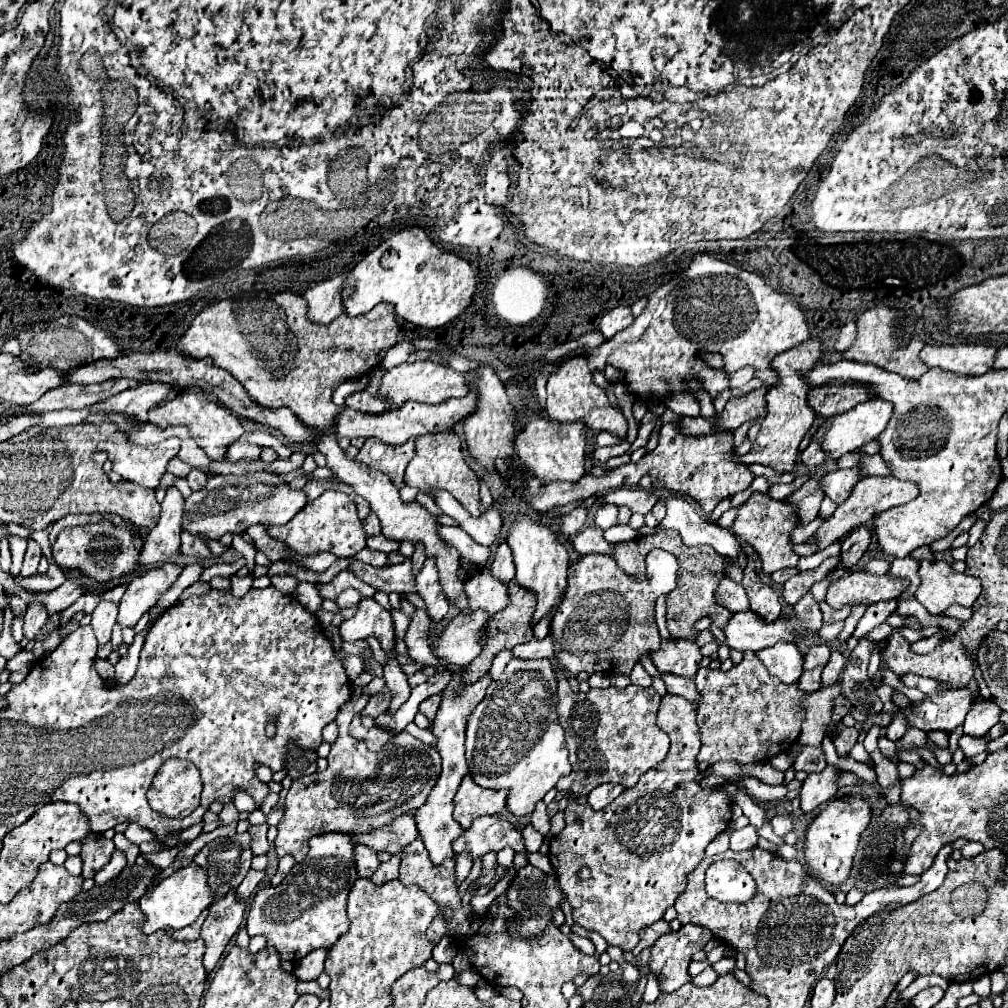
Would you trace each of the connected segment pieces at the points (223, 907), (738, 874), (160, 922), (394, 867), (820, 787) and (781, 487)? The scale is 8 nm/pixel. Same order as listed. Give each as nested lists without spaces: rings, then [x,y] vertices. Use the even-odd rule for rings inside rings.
[[[230,891],[230,895],[226,895],[224,899],[220,899],[220,903],[214,903],[210,907],[210,913],[200,933],[202,941],[206,943],[206,953],[202,961],[208,973],[214,971],[228,941],[240,929],[242,915],[244,915],[244,901],[238,901],[234,891]]]
[[[721,860],[706,871],[706,893],[718,901],[744,903],[756,893],[756,883],[738,862]]]
[[[190,863],[188,867],[170,875],[168,879],[162,879],[150,893],[140,897],[138,907],[146,915],[142,933],[150,935],[156,931],[166,931],[166,929],[184,929],[186,925],[198,919],[198,915],[210,905],[210,901],[212,901],[212,891],[206,885],[204,873],[200,871],[200,867]]]
[[[392,855],[390,857],[390,861],[386,861],[386,863],[380,863],[380,867],[376,869],[376,873],[372,875],[372,883],[376,885],[384,885],[384,883],[388,883],[390,879],[398,879],[398,865],[400,865],[400,859],[398,859],[398,855]]]
[[[826,767],[822,773],[810,773],[800,789],[800,807],[804,813],[812,813],[816,807],[826,803],[830,797],[836,795],[838,771],[834,767]]]
[[[810,474],[798,476],[798,479],[794,481],[794,483],[790,483],[790,485],[784,485],[784,483],[776,483],[776,485],[772,485],[770,489],[768,489],[768,495],[772,497],[772,499],[786,499],[794,489],[798,489],[800,485],[803,485],[809,478]]]

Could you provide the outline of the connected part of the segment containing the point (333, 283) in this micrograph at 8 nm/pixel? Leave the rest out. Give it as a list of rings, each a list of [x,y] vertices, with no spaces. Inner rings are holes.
[[[342,273],[334,279],[328,279],[324,283],[318,283],[302,295],[308,303],[308,319],[312,323],[328,325],[342,313],[340,311],[340,297],[336,295],[336,289],[344,281],[344,275],[346,273]]]

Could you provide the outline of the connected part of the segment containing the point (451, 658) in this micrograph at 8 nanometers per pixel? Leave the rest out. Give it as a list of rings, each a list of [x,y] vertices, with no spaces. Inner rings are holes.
[[[482,611],[452,617],[444,631],[432,641],[432,655],[452,667],[466,667],[480,655],[480,639],[484,639],[484,623],[488,619]]]

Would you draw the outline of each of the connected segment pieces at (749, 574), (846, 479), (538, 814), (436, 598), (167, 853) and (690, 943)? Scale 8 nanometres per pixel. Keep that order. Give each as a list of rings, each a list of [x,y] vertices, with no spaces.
[[[750,559],[748,561],[748,567],[744,569],[744,579],[742,579],[742,587],[746,589],[748,593],[748,599],[750,599],[750,609],[760,615],[766,623],[772,623],[778,619],[780,615],[780,599],[778,599],[778,593],[764,585],[758,575],[756,575],[756,569],[754,569],[754,561]]]
[[[858,467],[838,469],[838,471],[832,471],[830,475],[824,475],[822,487],[824,487],[824,493],[836,505],[842,505],[850,497],[850,491],[858,483],[858,479],[860,479],[860,469]]]
[[[540,801],[540,803],[536,805],[534,813],[532,813],[532,827],[534,827],[536,831],[540,831],[542,835],[550,833],[550,817],[548,817],[548,813],[546,813],[546,803],[544,803],[544,801]]]
[[[426,559],[424,561],[424,567],[416,575],[416,593],[426,603],[428,617],[434,623],[442,621],[444,615],[448,613],[448,601],[446,601],[446,595],[444,595],[444,591],[440,587],[434,559]]]
[[[178,845],[178,847],[174,847],[174,849],[162,849],[161,851],[154,851],[154,853],[140,853],[140,855],[146,858],[150,863],[160,867],[160,869],[166,869],[166,867],[172,865],[174,857],[176,857],[178,851],[184,849],[184,847],[186,847],[186,845]]]
[[[682,925],[680,931],[668,933],[654,943],[650,951],[650,971],[656,975],[662,993],[672,993],[692,981],[688,963],[710,939],[712,933],[708,929],[700,925]]]

